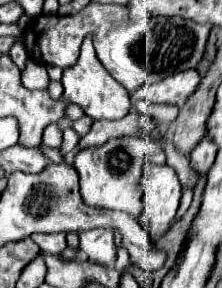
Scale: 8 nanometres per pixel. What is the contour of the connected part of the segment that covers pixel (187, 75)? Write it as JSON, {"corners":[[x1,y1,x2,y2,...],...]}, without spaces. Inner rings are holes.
{"corners":[[184,70,176,72,156,84,144,86,142,88,142,98,148,102,158,102,158,104,182,104,186,98,196,90,200,84,200,76,196,70]]}

